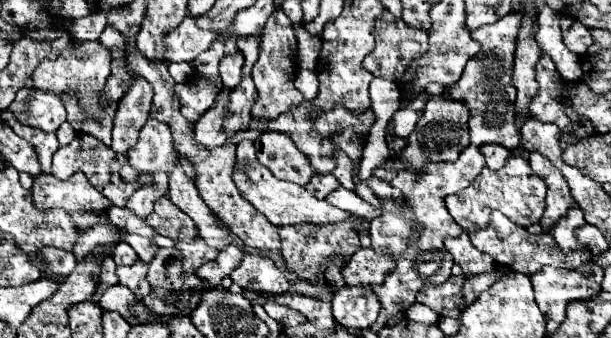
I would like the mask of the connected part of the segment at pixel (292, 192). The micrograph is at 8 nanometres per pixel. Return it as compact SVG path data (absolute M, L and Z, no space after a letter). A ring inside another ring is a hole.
M252 161L248 163L246 171L240 167L240 165L234 165L234 183L240 191L240 195L250 201L260 213L264 213L268 217L268 221L272 221L274 225L278 227L284 227L284 225L300 225L300 223L312 223L312 225L328 225L328 223L340 223L340 221L348 221L352 231L356 233L362 233L366 231L368 233L368 225L366 219L362 217L354 217L354 215L348 215L346 211L340 211L338 207L330 205L328 201L324 199L316 199L312 193L308 193L304 187L296 185L296 183L288 183L288 181L280 181L276 179L260 161Z

